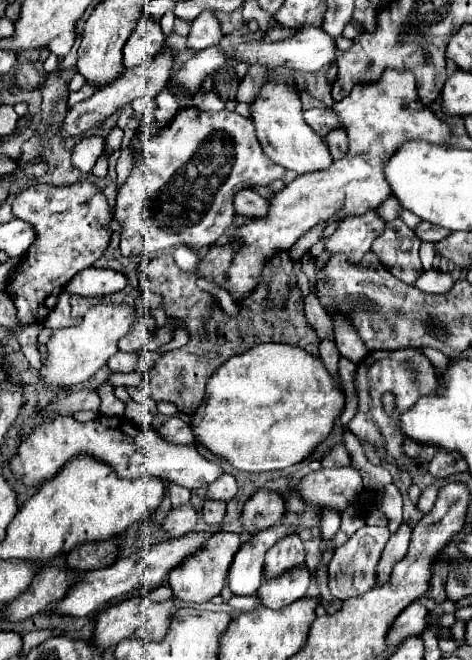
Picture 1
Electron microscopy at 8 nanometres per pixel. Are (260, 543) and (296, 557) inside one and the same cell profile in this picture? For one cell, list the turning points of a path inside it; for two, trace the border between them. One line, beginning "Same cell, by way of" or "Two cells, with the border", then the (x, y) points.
Two cells, with the border (266, 579), (264, 575), (264, 563), (268, 549), (271, 549), (278, 541), (280, 541), (280, 539), (289, 537), (293, 534), (300, 536)

